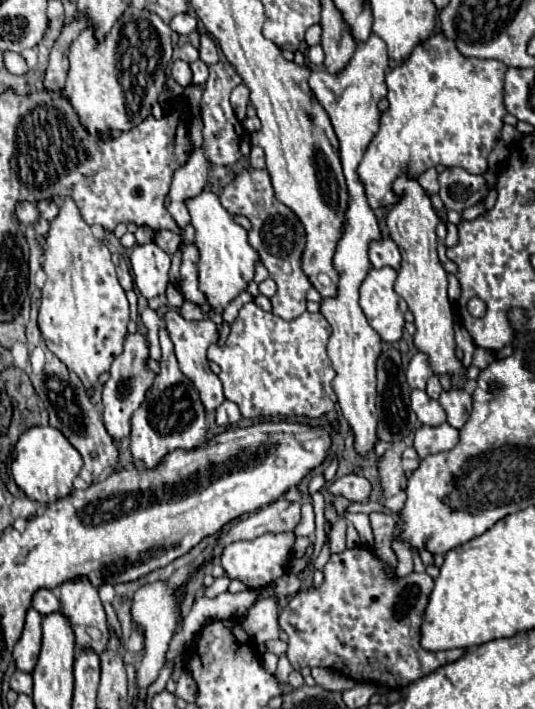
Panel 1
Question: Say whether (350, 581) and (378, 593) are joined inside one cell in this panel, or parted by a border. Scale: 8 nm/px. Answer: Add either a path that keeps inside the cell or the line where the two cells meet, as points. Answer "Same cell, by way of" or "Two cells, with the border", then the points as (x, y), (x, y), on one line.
Same cell, by way of (364, 591)

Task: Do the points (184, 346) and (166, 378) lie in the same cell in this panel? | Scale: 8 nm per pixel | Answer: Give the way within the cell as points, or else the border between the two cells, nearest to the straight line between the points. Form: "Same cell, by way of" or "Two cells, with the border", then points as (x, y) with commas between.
Two cells, with the border (164, 325), (173, 342), (179, 367), (193, 382), (194, 388), (197, 388), (198, 396), (200, 396), (206, 412)

